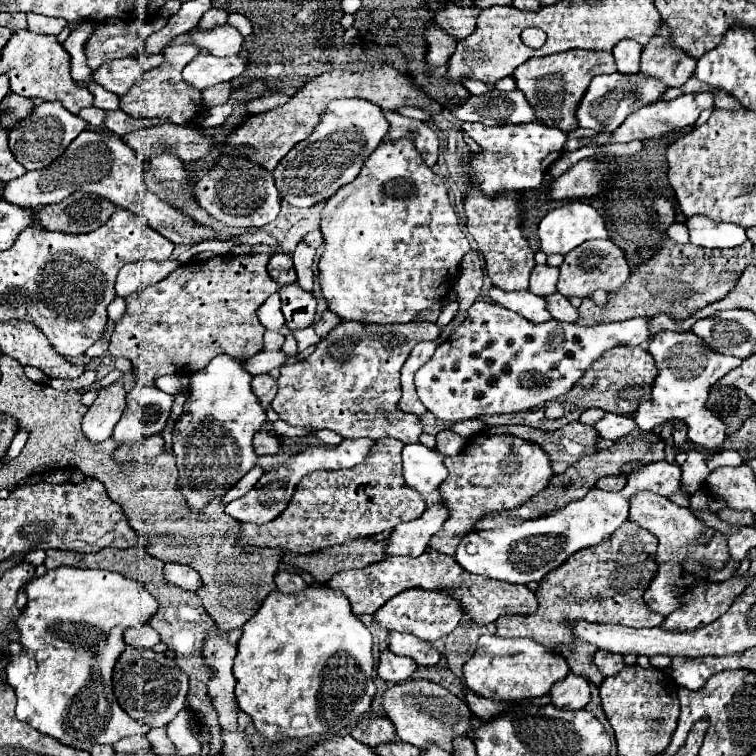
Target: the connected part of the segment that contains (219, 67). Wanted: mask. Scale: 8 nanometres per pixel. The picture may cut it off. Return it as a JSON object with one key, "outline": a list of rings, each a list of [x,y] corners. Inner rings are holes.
{"outline":[[[195,56],[187,64],[187,82],[191,86],[197,86],[199,90],[219,84],[219,82],[231,82],[239,76],[243,76],[247,68],[247,58],[243,56]]]}

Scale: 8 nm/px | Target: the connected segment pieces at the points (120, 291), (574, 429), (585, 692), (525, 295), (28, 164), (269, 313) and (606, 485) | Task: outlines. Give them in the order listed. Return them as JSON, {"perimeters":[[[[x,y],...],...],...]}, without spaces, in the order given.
{"perimeters":[[[[141,260],[141,262],[131,262],[125,264],[119,270],[117,282],[115,282],[115,292],[121,298],[127,298],[129,294],[151,286],[165,276],[169,276],[177,268],[175,260],[165,260],[165,262],[151,262],[151,260]]],[[[571,422],[555,432],[545,432],[529,426],[485,426],[483,434],[491,436],[507,434],[539,444],[551,460],[553,474],[565,472],[573,462],[577,462],[587,454],[595,454],[597,452],[595,442],[599,438],[593,426],[581,422]]],[[[569,672],[561,682],[551,688],[551,700],[557,708],[585,708],[591,700],[589,680],[585,676],[577,676]]],[[[493,286],[487,290],[487,298],[507,310],[521,314],[523,318],[527,318],[535,324],[551,320],[551,314],[545,308],[545,300],[541,296],[531,294],[531,292],[503,292],[501,288]]],[[[41,102],[33,108],[29,118],[23,118],[9,130],[9,148],[17,162],[21,162],[27,170],[39,170],[49,166],[65,148],[85,130],[81,118],[71,118],[71,112],[61,106],[61,102]]],[[[271,294],[263,304],[261,308],[257,310],[257,316],[261,320],[261,324],[267,328],[267,330],[279,330],[283,324],[285,324],[285,318],[283,318],[283,312],[281,312],[281,298],[279,294]]],[[[611,476],[611,478],[601,478],[601,482],[597,482],[595,488],[619,492],[619,490],[625,488],[625,484],[627,484],[627,478],[623,478],[623,476]]]]}

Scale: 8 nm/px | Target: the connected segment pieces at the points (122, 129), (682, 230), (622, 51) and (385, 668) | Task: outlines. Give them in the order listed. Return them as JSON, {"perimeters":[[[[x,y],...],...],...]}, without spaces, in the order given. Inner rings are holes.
{"perimeters":[[[[113,110],[113,112],[107,112],[105,128],[113,130],[113,134],[117,134],[117,136],[125,136],[125,134],[131,134],[133,130],[143,128],[143,120],[137,120],[121,110]]],[[[673,224],[669,230],[667,230],[669,238],[677,240],[677,242],[687,242],[689,240],[689,230],[685,224]]],[[[621,40],[613,48],[613,56],[617,62],[617,70],[623,74],[635,74],[639,72],[639,62],[641,62],[641,50],[643,46],[633,42],[633,40]]],[[[385,648],[381,652],[381,656],[379,656],[377,674],[385,682],[403,682],[403,680],[409,680],[415,670],[417,670],[417,664],[411,658],[397,656],[389,648]]]]}

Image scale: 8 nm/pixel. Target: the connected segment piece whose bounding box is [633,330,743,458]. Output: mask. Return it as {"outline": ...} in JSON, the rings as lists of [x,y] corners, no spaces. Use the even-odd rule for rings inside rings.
{"outline":[[[661,330],[653,336],[653,340],[649,342],[649,354],[655,360],[657,376],[651,386],[651,400],[643,402],[637,408],[633,420],[645,432],[657,430],[667,420],[683,420],[689,426],[689,440],[699,446],[705,446],[709,450],[705,458],[711,458],[711,452],[717,450],[725,440],[725,424],[705,406],[709,388],[729,370],[737,368],[743,360],[713,352],[705,342],[699,342],[699,336],[695,336],[693,332],[681,334],[669,330]]]}

